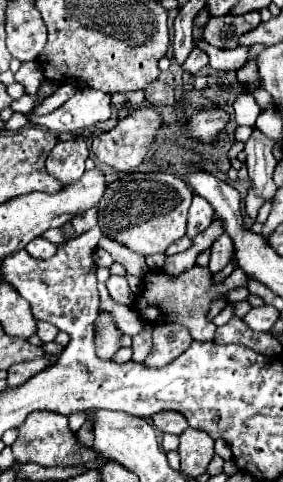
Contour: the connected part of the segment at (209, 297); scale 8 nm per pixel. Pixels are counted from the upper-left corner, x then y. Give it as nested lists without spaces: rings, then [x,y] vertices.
[[[191,267],[189,271],[177,275],[177,277],[171,277],[167,273],[161,273],[161,271],[151,271],[149,277],[143,279],[143,291],[141,295],[137,295],[137,301],[135,301],[135,307],[139,311],[139,315],[151,323],[155,321],[169,321],[169,323],[179,323],[179,325],[185,325],[191,335],[197,339],[197,341],[213,341],[213,335],[215,335],[215,325],[207,319],[207,313],[209,313],[209,305],[213,301],[213,297],[217,295],[227,295],[231,289],[239,287],[239,285],[247,285],[247,275],[243,269],[235,269],[227,279],[225,283],[221,285],[213,285],[211,281],[211,273],[209,269],[201,269],[201,267]]]

